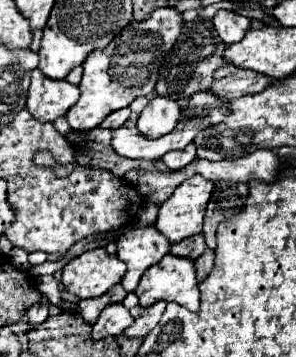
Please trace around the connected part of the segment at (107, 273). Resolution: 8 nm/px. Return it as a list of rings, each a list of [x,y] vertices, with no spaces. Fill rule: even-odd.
[[[93,249],[69,261],[63,269],[63,285],[79,299],[91,299],[107,293],[117,285],[127,271],[127,265],[105,249]]]

